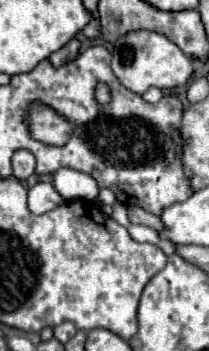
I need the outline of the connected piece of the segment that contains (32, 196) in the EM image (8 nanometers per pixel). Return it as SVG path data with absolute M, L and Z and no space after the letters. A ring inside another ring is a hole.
M41 181L27 191L27 207L35 215L43 215L61 203L65 203L63 197L55 191L49 181Z

